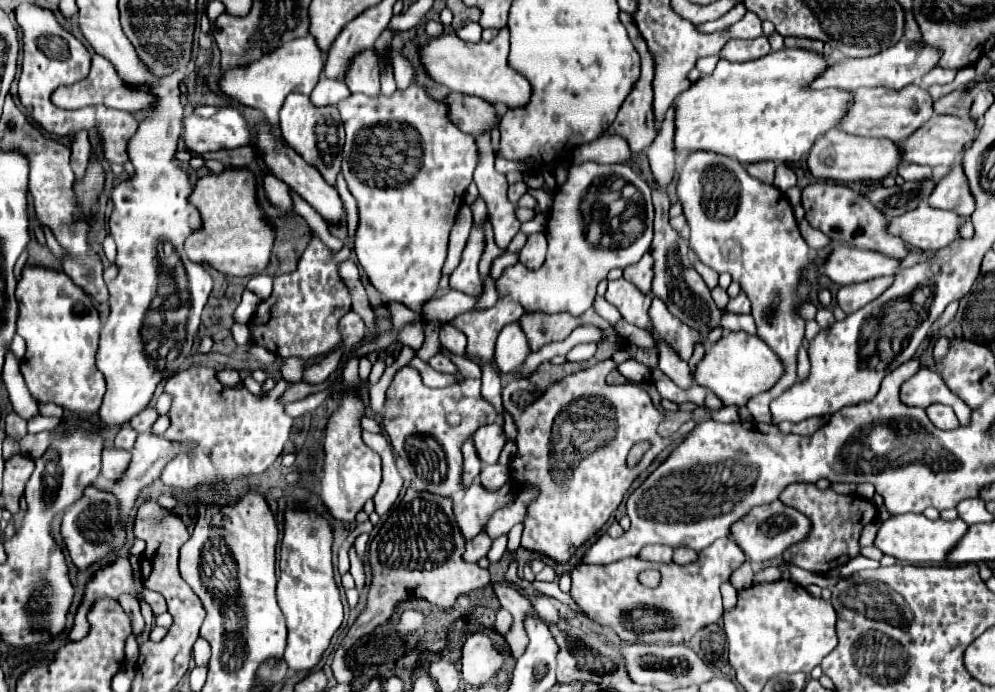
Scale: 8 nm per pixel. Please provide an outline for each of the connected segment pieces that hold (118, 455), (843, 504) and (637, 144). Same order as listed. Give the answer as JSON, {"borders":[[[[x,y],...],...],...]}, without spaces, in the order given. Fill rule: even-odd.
{"borders":[[[[105,447],[103,449],[103,465],[101,465],[101,477],[107,481],[115,481],[121,477],[125,467],[131,461],[131,453],[127,449],[117,447]]],[[[791,483],[781,491],[779,501],[797,509],[811,521],[809,535],[803,541],[791,545],[791,549],[783,553],[783,559],[789,565],[807,569],[817,575],[827,575],[859,555],[861,529],[877,517],[873,503],[857,495],[839,495],[833,489],[819,489],[815,483]]],[[[621,13],[619,17],[621,17],[621,23],[625,25],[625,29],[627,29],[627,33],[629,33],[631,43],[635,45],[637,53],[641,55],[641,77],[639,77],[639,81],[635,83],[635,89],[633,89],[633,91],[629,93],[629,97],[625,99],[625,103],[621,105],[621,109],[619,109],[619,113],[617,113],[617,119],[611,123],[609,131],[625,137],[625,139],[629,141],[633,153],[641,153],[641,151],[649,149],[649,147],[651,147],[651,141],[655,141],[655,137],[657,137],[655,115],[653,115],[653,109],[651,109],[651,101],[653,101],[651,81],[653,81],[653,75],[655,75],[655,61],[653,61],[653,57],[651,57],[651,53],[649,53],[649,49],[647,49],[647,43],[643,41],[639,29],[635,27],[633,19],[631,19],[627,13]]]]}

